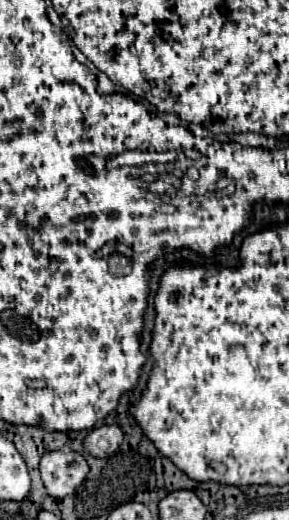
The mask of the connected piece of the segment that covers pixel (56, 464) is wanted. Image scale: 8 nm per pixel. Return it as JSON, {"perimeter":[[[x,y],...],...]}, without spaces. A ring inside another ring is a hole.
{"perimeter":[[[56,450],[42,456],[40,472],[44,488],[55,499],[63,499],[76,493],[86,474],[86,460],[72,450]]]}

